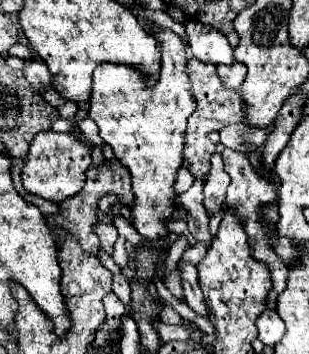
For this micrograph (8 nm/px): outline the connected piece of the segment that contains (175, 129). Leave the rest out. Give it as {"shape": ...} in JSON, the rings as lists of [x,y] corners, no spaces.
{"shape":[[[149,25],[151,35],[163,45],[163,61],[161,61],[161,69],[159,69],[159,77],[155,85],[147,85],[147,75],[141,69],[129,67],[129,65],[115,65],[115,63],[103,63],[97,65],[95,73],[93,73],[93,93],[89,99],[89,117],[99,125],[99,135],[103,137],[105,143],[109,143],[113,147],[115,157],[129,169],[131,173],[131,181],[133,181],[133,193],[135,193],[135,205],[131,209],[133,213],[133,225],[135,229],[149,241],[153,241],[151,247],[141,247],[139,255],[137,255],[137,281],[147,281],[155,275],[155,267],[157,261],[161,261],[161,251],[165,249],[165,245],[161,245],[157,239],[161,235],[167,233],[163,221],[171,219],[173,213],[173,199],[175,199],[175,191],[173,191],[173,183],[177,177],[177,169],[183,163],[183,133],[187,129],[187,119],[191,117],[191,113],[195,111],[195,99],[191,93],[191,85],[189,85],[189,77],[185,73],[187,67],[187,59],[189,59],[189,47],[187,43],[173,33],[171,29],[159,27],[159,25]]]}

